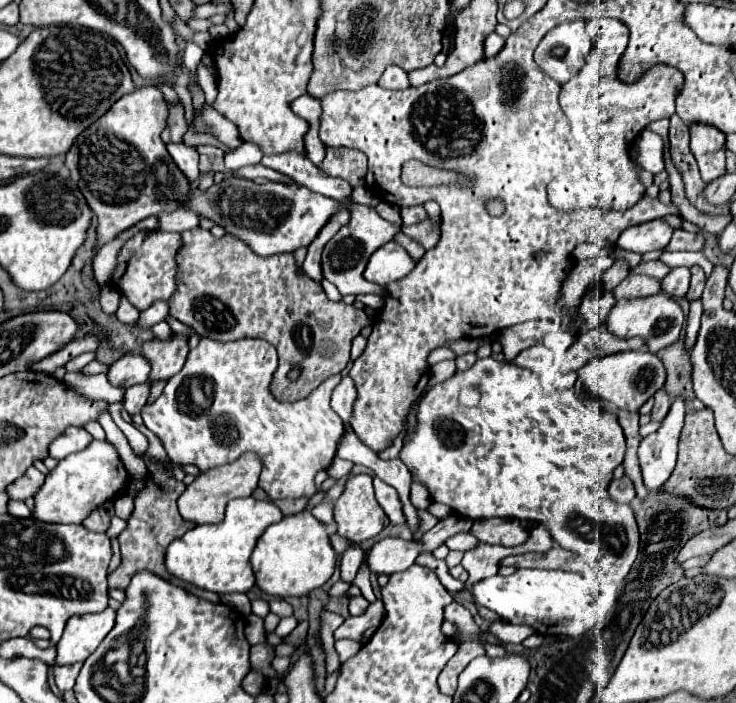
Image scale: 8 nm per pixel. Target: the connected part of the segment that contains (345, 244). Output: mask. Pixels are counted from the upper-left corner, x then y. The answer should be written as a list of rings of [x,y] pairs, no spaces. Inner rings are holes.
[[[350,202],[346,204],[350,210],[350,222],[346,226],[342,226],[336,236],[324,246],[322,250],[322,276],[332,282],[340,294],[359,294],[356,300],[363,303],[366,307],[371,307],[375,311],[381,310],[384,301],[381,296],[382,286],[370,284],[368,280],[364,280],[362,272],[368,264],[368,258],[372,256],[374,250],[378,250],[380,246],[384,246],[386,242],[390,242],[390,238],[400,230],[394,224],[390,224],[388,220],[384,220],[374,206],[366,206],[366,204],[356,204]],[[374,292],[374,294],[370,294]]]

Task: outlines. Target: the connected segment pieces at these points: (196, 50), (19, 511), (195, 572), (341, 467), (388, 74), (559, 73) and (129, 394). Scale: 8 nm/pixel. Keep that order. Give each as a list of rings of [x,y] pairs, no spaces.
[[[188,42],[188,44],[186,44],[184,54],[182,54],[182,60],[184,60],[184,64],[190,68],[194,80],[196,80],[196,66],[200,64],[202,56],[204,56],[204,50],[202,50],[198,44],[194,44],[194,42]]]
[[[10,500],[10,502],[8,502],[8,512],[10,512],[14,518],[18,519],[31,517],[31,510],[22,500]]]
[[[234,498],[226,506],[222,522],[194,526],[184,536],[170,542],[166,550],[166,568],[176,578],[216,594],[248,592],[254,586],[250,554],[256,546],[256,540],[266,526],[280,520],[282,512],[272,502],[262,502],[254,498]]]
[[[335,457],[330,468],[327,470],[327,475],[328,477],[340,479],[347,475],[353,466],[354,464],[352,462]]]
[[[388,66],[382,74],[382,78],[378,80],[378,86],[390,88],[390,90],[404,90],[404,88],[410,86],[408,72],[402,70],[400,66]]]
[[[566,22],[552,28],[538,44],[534,62],[556,82],[564,84],[578,74],[592,50],[592,40],[584,30],[584,22]]]
[[[144,382],[144,384],[138,384],[138,386],[132,386],[126,390],[124,394],[124,410],[134,416],[134,414],[140,414],[146,400],[148,400],[148,394],[150,394],[150,384]]]

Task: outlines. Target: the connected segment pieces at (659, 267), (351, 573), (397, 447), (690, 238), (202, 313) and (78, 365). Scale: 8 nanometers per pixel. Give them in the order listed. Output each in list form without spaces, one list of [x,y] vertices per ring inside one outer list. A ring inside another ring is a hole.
[[[660,260],[654,262],[642,262],[634,268],[630,268],[630,274],[644,274],[644,276],[652,276],[656,280],[662,280],[662,276],[666,276],[670,272],[670,268],[666,264],[662,264]]]
[[[352,542],[352,544],[340,554],[340,572],[342,572],[342,580],[346,580],[346,582],[352,582],[352,580],[354,580],[362,558],[364,558],[364,552],[362,552],[360,544],[356,544],[356,542]]]
[[[404,422],[404,430],[398,435],[398,438],[394,441],[394,444],[388,448],[388,450],[384,450],[378,454],[380,458],[383,460],[388,460],[390,458],[398,457],[400,450],[402,449],[402,434],[406,432],[406,422]]]
[[[676,228],[672,234],[670,244],[664,248],[664,252],[674,252],[674,250],[700,250],[704,244],[702,234],[694,234],[694,232],[686,232],[682,228]]]
[[[194,228],[182,234],[184,248],[180,250],[180,288],[172,294],[170,300],[170,316],[188,324],[198,336],[208,336],[220,342],[240,340],[240,338],[264,338],[278,350],[278,370],[272,378],[272,394],[276,400],[294,402],[304,398],[308,392],[318,388],[328,376],[340,374],[350,362],[350,342],[364,326],[370,326],[372,320],[362,308],[344,302],[332,302],[326,298],[320,284],[302,276],[294,264],[294,256],[272,256],[260,258],[250,248],[244,248],[240,240],[232,240],[232,236],[224,236],[216,240],[208,230]],[[294,364],[304,368],[302,376],[292,382],[288,380],[288,372]]]
[[[86,352],[86,354],[80,354],[80,356],[76,356],[76,358],[72,358],[70,362],[66,362],[64,364],[64,368],[66,368],[66,372],[78,372],[78,370],[82,370],[86,364],[82,362],[84,358],[94,358],[94,352]]]

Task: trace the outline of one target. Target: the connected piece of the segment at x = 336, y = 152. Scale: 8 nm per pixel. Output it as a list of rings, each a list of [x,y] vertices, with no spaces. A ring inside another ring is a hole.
[[[326,148],[326,158],[320,168],[330,174],[344,178],[352,188],[364,184],[366,176],[366,156],[360,150],[350,148]]]

